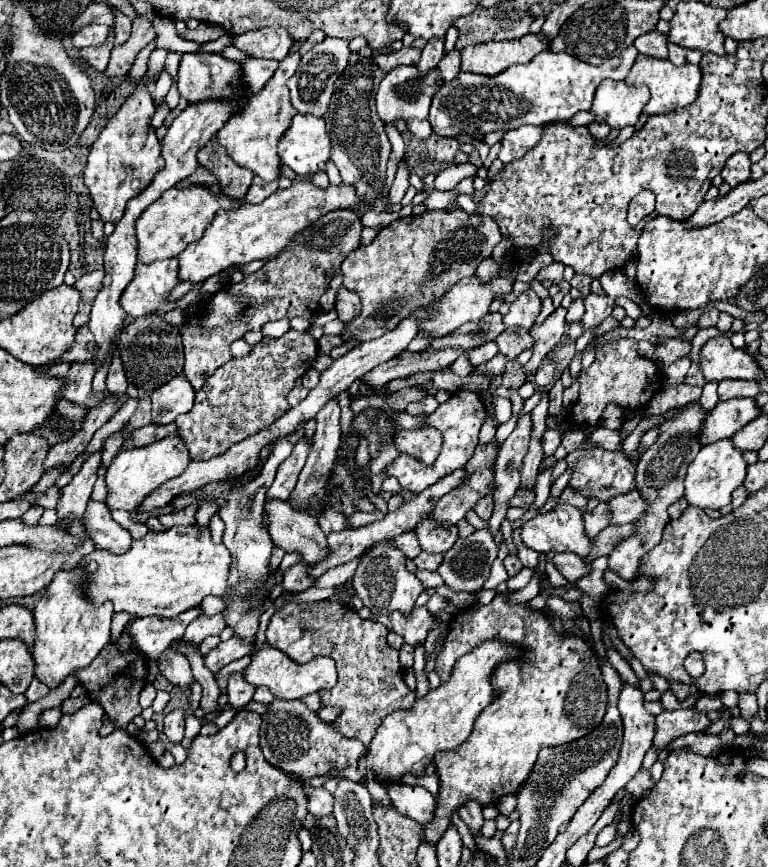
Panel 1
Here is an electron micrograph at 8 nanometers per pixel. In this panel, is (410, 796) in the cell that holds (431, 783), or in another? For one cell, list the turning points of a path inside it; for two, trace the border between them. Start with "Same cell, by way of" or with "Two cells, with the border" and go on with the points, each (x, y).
Two cells, with the border (401, 781), (404, 784), (425, 787), (425, 789), (427, 789), (429, 793), (432, 793), (436, 798)

